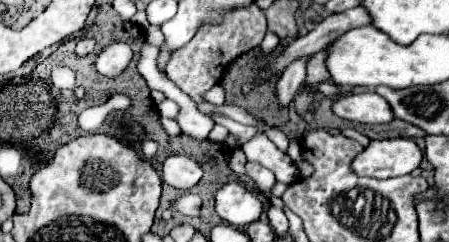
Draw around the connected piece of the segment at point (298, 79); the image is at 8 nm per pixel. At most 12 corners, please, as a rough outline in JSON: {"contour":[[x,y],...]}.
{"contour":[[306,60],[292,62],[276,82],[276,104],[290,106],[304,84]]}

